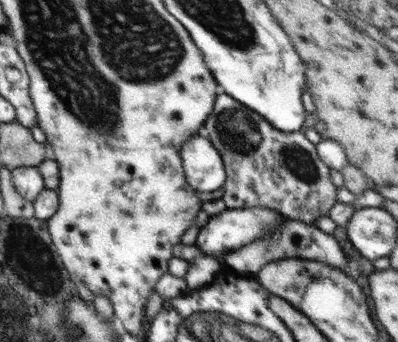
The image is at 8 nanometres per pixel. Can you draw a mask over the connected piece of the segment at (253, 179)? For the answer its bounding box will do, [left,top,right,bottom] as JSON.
[203,91,338,225]

